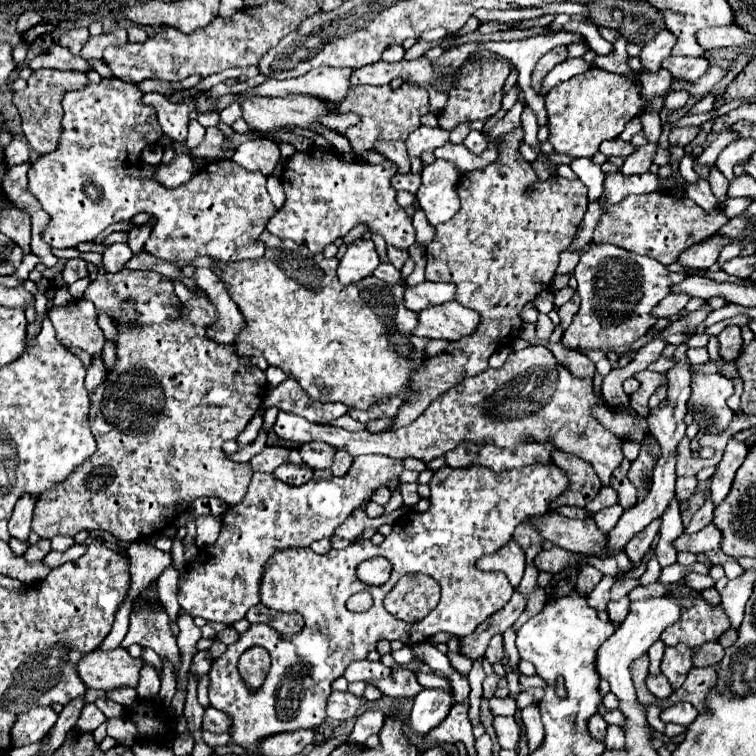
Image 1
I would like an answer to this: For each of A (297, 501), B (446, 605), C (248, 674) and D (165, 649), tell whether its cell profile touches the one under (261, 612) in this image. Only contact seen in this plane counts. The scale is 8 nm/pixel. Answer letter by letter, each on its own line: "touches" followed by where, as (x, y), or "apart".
A: touches (250, 608)
B: touches (282, 611)
C: apart
D: apart

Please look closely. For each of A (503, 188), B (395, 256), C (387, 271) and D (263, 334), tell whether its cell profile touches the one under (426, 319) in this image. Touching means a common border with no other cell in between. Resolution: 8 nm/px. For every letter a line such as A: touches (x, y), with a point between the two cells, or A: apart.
A: touches (479, 321)
B: apart
C: apart
D: touches (415, 327)

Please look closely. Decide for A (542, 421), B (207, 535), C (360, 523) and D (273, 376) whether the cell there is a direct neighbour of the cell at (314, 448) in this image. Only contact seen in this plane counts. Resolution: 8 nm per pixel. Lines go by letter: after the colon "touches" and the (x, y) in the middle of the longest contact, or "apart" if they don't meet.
A: touches (319, 440)
B: apart
C: apart
D: apart

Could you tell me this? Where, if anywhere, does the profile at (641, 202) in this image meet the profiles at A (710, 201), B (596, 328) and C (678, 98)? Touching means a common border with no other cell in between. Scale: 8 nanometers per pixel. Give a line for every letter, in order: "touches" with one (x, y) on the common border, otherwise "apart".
A: touches (701, 206)
B: touches (632, 251)
C: apart

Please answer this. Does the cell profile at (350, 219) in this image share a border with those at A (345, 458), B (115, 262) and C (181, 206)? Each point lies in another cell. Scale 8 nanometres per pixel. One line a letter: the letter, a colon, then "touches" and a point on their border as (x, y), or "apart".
A: apart
B: apart
C: touches (270, 219)

